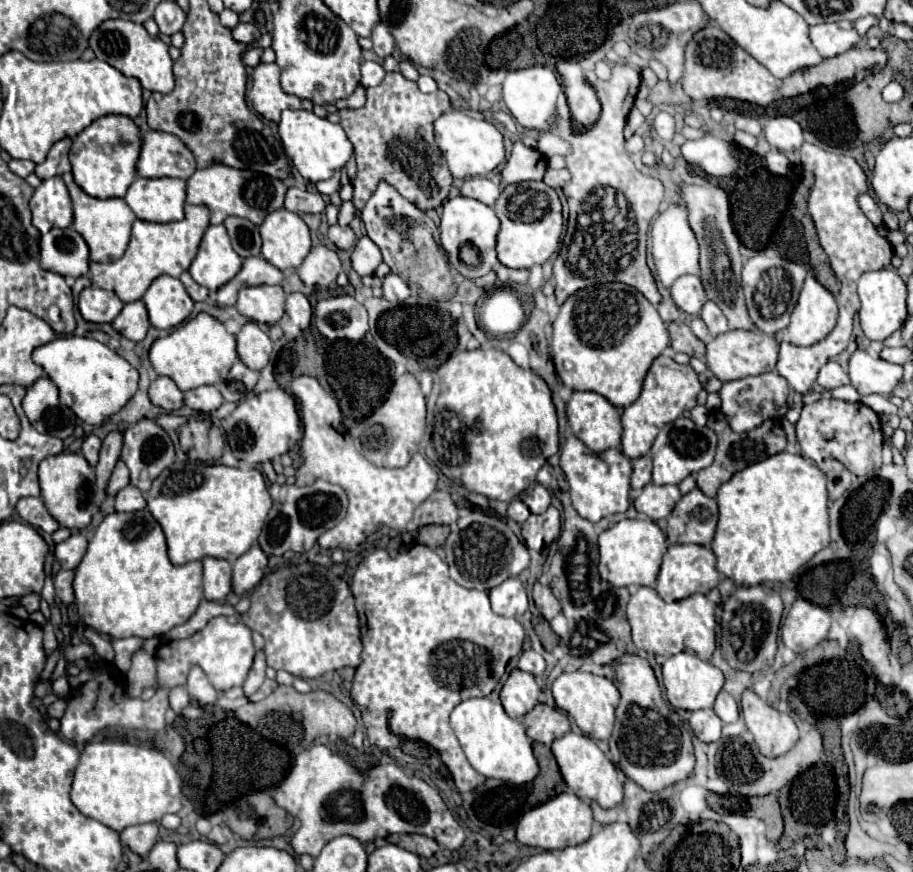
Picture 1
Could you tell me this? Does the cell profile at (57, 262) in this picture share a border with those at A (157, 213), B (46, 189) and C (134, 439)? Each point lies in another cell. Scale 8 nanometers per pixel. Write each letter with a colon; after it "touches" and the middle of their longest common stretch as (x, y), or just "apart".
A: apart
B: touches (56, 227)
C: apart

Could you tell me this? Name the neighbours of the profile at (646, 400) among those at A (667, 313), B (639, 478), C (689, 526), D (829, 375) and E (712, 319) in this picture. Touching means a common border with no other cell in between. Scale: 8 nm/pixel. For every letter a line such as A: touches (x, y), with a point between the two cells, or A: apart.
A: apart
B: touches (640, 456)
C: apart
D: apart
E: apart

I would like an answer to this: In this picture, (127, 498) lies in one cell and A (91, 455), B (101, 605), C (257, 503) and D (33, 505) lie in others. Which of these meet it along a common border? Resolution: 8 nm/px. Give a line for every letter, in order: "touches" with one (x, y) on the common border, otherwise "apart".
A: apart
B: touches (131, 510)
C: touches (145, 500)
D: apart

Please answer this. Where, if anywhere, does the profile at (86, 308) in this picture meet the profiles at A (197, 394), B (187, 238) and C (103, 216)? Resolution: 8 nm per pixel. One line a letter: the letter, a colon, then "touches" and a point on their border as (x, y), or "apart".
A: apart
B: touches (110, 290)
C: apart

